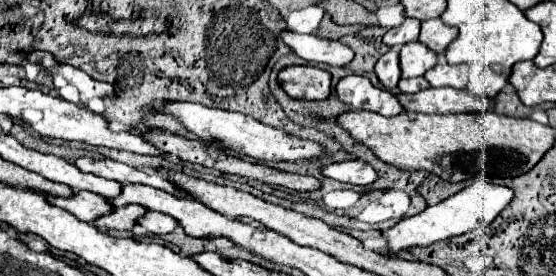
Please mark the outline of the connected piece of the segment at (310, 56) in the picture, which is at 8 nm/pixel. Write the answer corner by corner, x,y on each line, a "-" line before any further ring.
286,31
282,39
298,57
306,61
346,67
354,59
354,51
340,41
322,39
316,35
298,35
292,31

